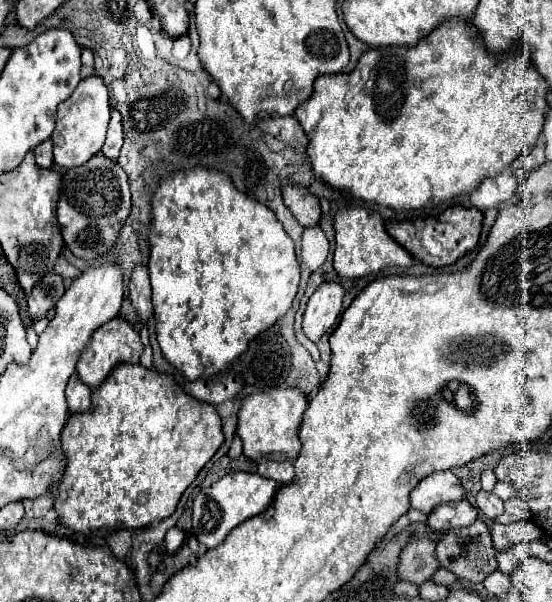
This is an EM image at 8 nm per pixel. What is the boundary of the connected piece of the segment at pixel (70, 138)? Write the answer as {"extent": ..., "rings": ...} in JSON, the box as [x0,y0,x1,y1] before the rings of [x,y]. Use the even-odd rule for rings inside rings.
{"extent":[51,74,111,168],"rings":[[[95,74],[89,78],[83,78],[77,84],[75,92],[57,106],[57,124],[51,134],[55,164],[63,168],[75,168],[75,166],[85,164],[91,156],[95,156],[103,148],[103,142],[105,142],[109,110],[111,106],[109,106],[105,82]]]}

